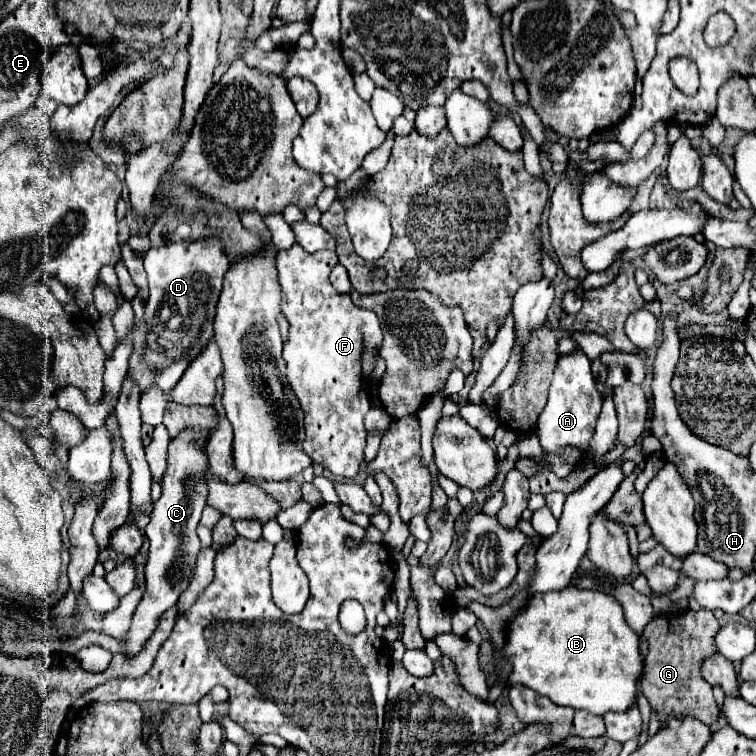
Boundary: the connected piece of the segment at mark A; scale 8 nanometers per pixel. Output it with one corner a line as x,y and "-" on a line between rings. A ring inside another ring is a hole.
582,350
560,356
550,386
550,396
544,412
538,418
536,436
544,452
560,452
564,446
576,446
588,452
588,442
594,436
594,426
600,416
602,394
596,390
596,380
590,370
590,360

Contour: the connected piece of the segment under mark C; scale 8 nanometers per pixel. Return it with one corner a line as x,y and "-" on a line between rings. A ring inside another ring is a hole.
190,430
182,432
176,440
170,442
170,448
168,448
168,470
162,478
162,496
158,502
154,502
154,512
146,526
146,536
150,540
150,552
148,552
148,564
146,564
146,592
144,592
140,604
136,606
130,630
126,632
126,636
122,640
88,630
67,639
54,638
50,640
52,651
75,656
83,647
100,645
112,654
124,654
128,658
134,658
144,650
144,646
150,640
150,636
154,634
156,624
162,618
162,614
178,602
180,592
190,582
192,568
194,568
196,556
200,552
200,538
196,534
196,526
198,526
200,514
206,506
206,502
204,502
206,500
206,482
204,482
202,474
208,466
208,458
206,458
206,450
202,452
194,446
192,436
194,434
190,434

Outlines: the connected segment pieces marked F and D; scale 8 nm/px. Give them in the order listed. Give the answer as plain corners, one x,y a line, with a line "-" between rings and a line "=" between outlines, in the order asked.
294,244
290,250
278,252
276,256
278,282
282,288
282,312
290,324
288,342
284,344
284,358
288,362
288,384
300,400
304,414
306,438
302,442
302,448
314,464
328,468
334,476
354,478
360,464
364,462
364,414
370,410
368,384
374,364
378,360
382,330
380,320
372,310
356,306
350,296
342,296
334,290
328,276
336,264
338,256
334,250
320,250
316,254
308,254
298,244
=
208,238
192,244
176,242
160,248
150,248
144,256
144,268
148,272
150,298
144,306
144,322
140,322
134,328
134,350
130,356
128,374
138,384
140,394
144,394
152,386
158,386
162,392
170,392
186,372
186,366
190,366
190,362
200,354
200,350
206,348
214,334
212,322
216,314
218,296
222,290
222,280
226,270
230,268
230,262
222,250
222,242
218,242
218,238

